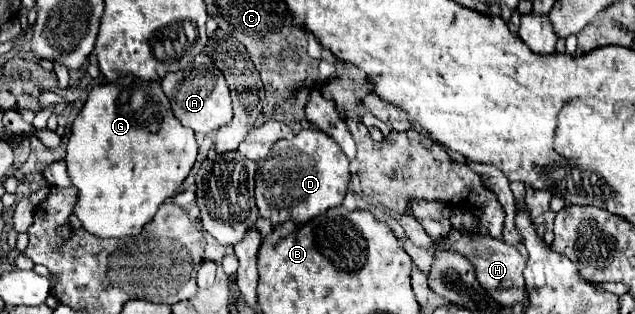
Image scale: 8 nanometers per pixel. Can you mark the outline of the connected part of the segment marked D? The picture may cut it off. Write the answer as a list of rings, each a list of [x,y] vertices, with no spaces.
[[[301,130],[293,140],[279,140],[267,154],[267,158],[257,162],[255,174],[255,198],[261,218],[271,220],[273,226],[293,220],[295,224],[307,224],[313,216],[327,212],[329,208],[341,206],[349,184],[349,158],[341,152],[337,142],[319,130]]]

